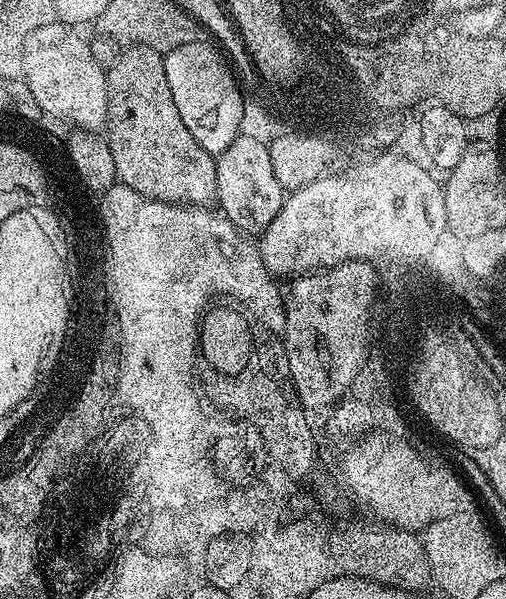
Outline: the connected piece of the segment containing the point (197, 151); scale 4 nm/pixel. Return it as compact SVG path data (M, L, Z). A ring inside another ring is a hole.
M144 45L127 47L118 54L107 75L107 119L105 132L109 149L116 164L116 177L151 201L160 201L165 205L182 207L207 207L216 200L217 187L216 158L189 135L181 115L177 112L177 103L173 103L173 91L169 91L169 79L165 79L164 54Z

